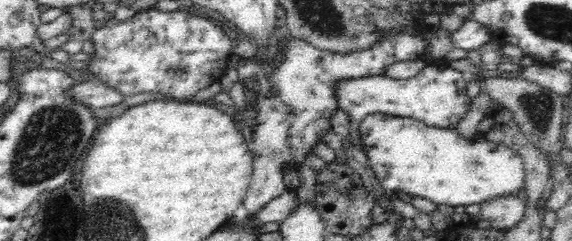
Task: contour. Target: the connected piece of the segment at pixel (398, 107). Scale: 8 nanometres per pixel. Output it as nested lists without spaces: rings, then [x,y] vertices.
[[[433,62],[424,65],[424,69],[411,79],[390,79],[385,73],[362,79],[338,81],[334,89],[338,109],[348,113],[349,133],[354,144],[363,150],[359,123],[370,114],[386,114],[399,118],[410,118],[428,125],[441,128],[454,128],[464,117],[472,100],[467,97],[467,82],[460,71],[450,66],[438,66]]]

